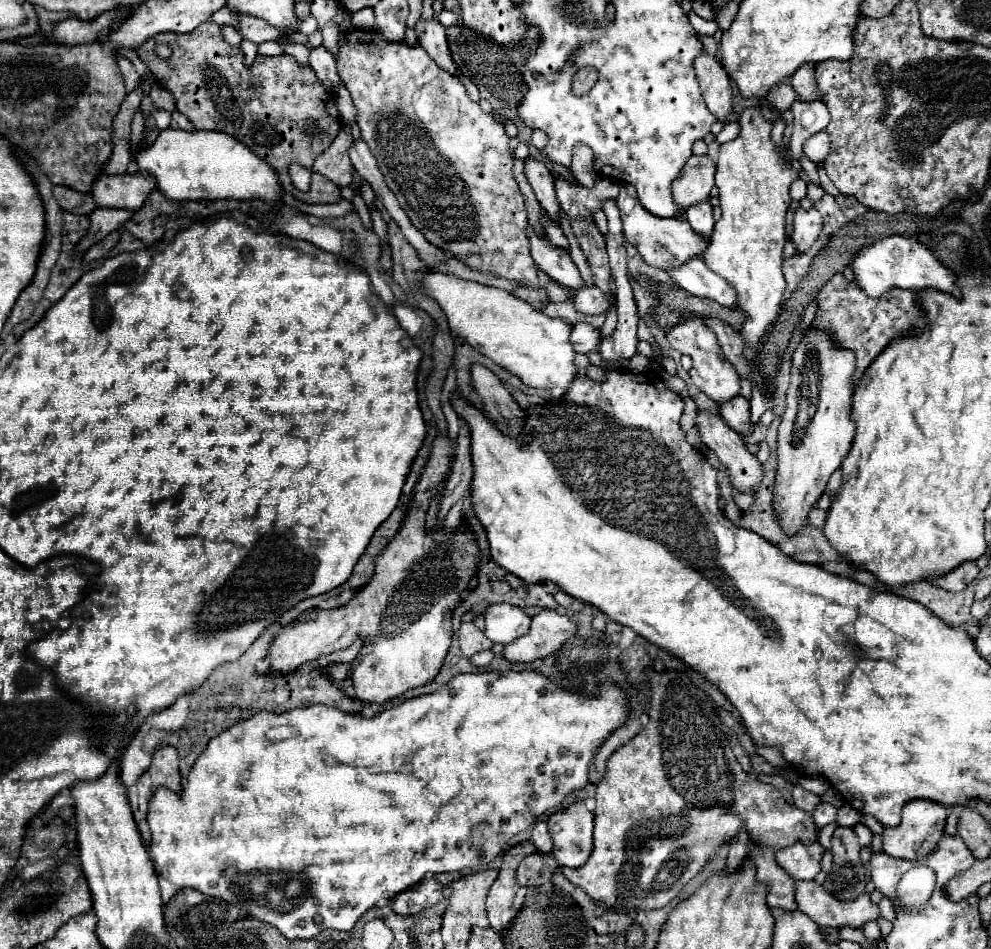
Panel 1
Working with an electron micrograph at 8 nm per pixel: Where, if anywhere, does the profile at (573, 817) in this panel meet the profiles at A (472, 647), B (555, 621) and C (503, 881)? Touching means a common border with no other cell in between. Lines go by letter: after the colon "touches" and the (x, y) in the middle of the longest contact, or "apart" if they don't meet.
A: apart
B: apart
C: apart

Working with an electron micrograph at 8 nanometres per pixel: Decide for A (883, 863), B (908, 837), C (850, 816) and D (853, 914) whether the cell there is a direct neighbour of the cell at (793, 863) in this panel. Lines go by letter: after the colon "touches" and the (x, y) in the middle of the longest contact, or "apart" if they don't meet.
A: apart
B: apart
C: apart
D: touches (804, 880)

